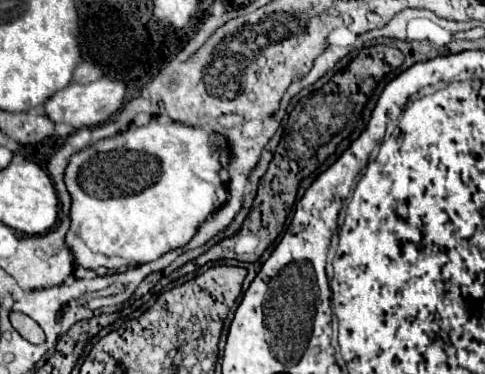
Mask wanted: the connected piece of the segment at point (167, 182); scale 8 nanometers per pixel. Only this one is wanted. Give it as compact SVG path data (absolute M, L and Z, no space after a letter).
M152 121L150 125L130 127L108 141L98 141L96 145L74 153L66 167L64 183L72 199L66 245L76 263L86 269L124 269L126 265L156 261L166 251L184 247L194 237L196 227L216 211L216 189L224 185L218 175L222 171L220 151L220 143L210 143L210 131L182 123L162 125Z

